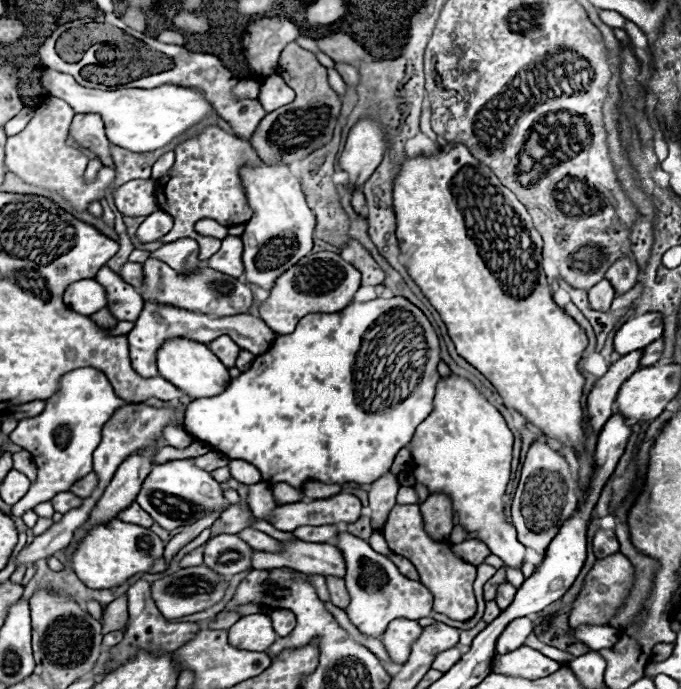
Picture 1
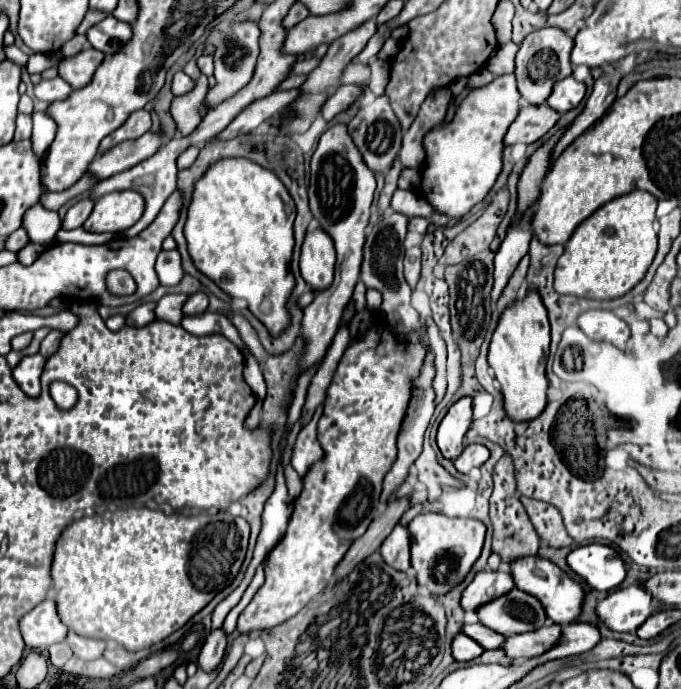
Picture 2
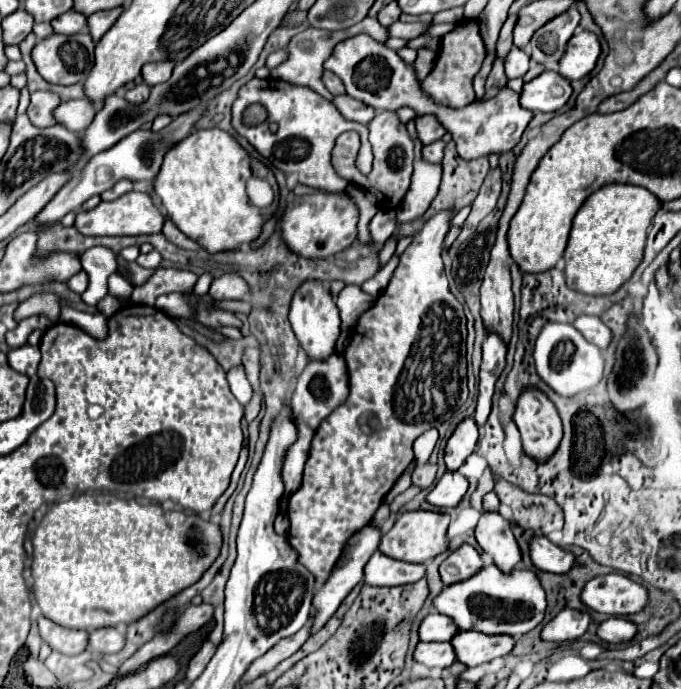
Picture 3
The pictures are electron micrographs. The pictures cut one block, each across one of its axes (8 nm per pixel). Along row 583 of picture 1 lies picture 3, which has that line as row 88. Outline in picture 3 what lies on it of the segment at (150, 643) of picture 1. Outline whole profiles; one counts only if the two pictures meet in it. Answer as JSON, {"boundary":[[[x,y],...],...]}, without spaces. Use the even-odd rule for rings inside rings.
{"boundary":[[[138,84],[132,90],[124,92],[124,100],[130,102],[130,104],[142,104],[142,102],[148,100],[148,96],[150,96],[150,86],[148,84]]]}

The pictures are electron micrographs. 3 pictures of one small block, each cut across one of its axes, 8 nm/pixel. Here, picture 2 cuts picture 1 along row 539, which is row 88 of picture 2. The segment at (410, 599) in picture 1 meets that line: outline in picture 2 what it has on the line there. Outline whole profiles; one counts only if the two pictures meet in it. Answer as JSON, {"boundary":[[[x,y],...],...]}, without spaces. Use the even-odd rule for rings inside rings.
{"boundary":[[[350,84],[350,86],[338,86],[330,96],[328,96],[328,100],[324,102],[324,106],[322,106],[322,118],[326,120],[326,122],[330,122],[338,112],[342,112],[342,110],[346,110],[358,96],[360,96],[360,86],[358,84]]]}

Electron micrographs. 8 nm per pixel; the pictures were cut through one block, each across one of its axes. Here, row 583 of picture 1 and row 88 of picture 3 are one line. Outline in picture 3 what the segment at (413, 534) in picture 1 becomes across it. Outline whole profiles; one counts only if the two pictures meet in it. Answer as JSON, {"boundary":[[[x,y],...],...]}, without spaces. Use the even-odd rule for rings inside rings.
{"boundary":[[[462,20],[452,32],[444,34],[440,40],[440,50],[436,56],[436,64],[432,72],[424,78],[422,90],[426,96],[430,96],[434,102],[450,108],[462,108],[470,104],[476,94],[472,88],[472,78],[482,66],[484,60],[484,44],[480,38],[480,26],[476,20]]]}

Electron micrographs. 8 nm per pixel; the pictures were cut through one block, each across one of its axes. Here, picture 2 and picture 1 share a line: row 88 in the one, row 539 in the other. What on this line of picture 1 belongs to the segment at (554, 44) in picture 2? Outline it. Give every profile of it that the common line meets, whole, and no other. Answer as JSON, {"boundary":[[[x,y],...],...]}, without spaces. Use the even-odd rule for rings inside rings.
{"boundary":[[[544,438],[532,442],[526,460],[522,464],[520,484],[512,502],[512,524],[518,530],[518,540],[526,546],[544,554],[560,526],[570,518],[578,506],[578,496],[574,494],[576,478],[570,472],[568,462],[548,446]]]}

